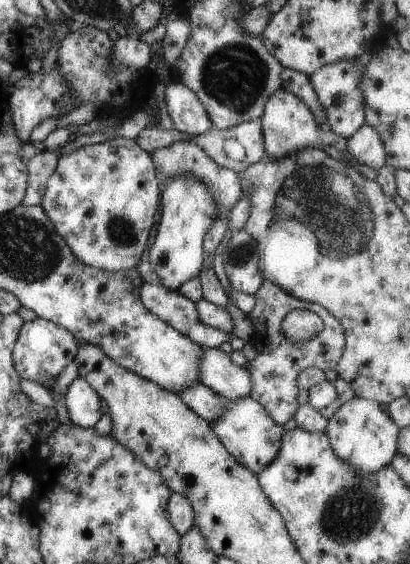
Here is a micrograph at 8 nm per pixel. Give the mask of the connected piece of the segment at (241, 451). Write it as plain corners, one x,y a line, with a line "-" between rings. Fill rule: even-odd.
249,396
227,401
224,412
209,422
210,430
234,460
257,475
277,455
283,429

